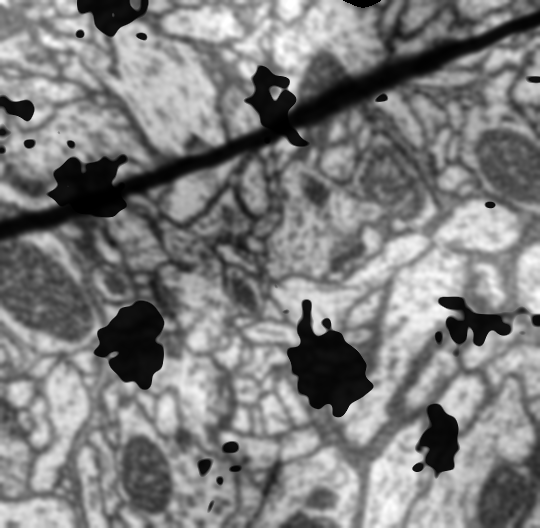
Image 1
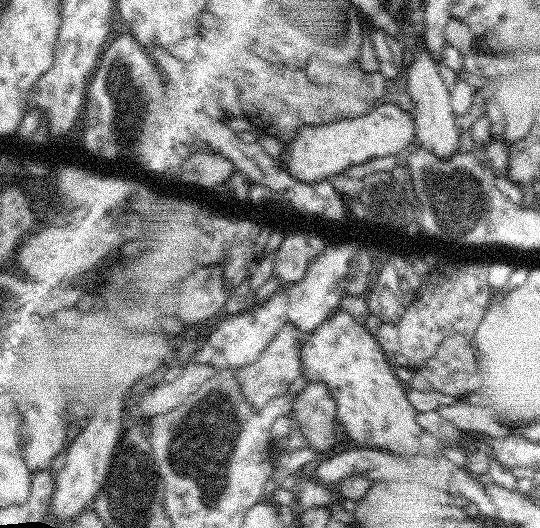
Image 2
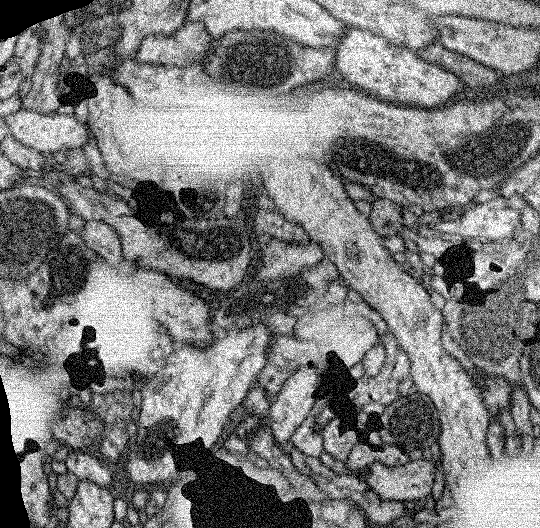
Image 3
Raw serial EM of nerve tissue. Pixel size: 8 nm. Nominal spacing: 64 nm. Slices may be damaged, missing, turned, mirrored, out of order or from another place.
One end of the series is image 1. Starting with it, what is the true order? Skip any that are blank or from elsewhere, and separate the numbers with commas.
1, 2, 3

